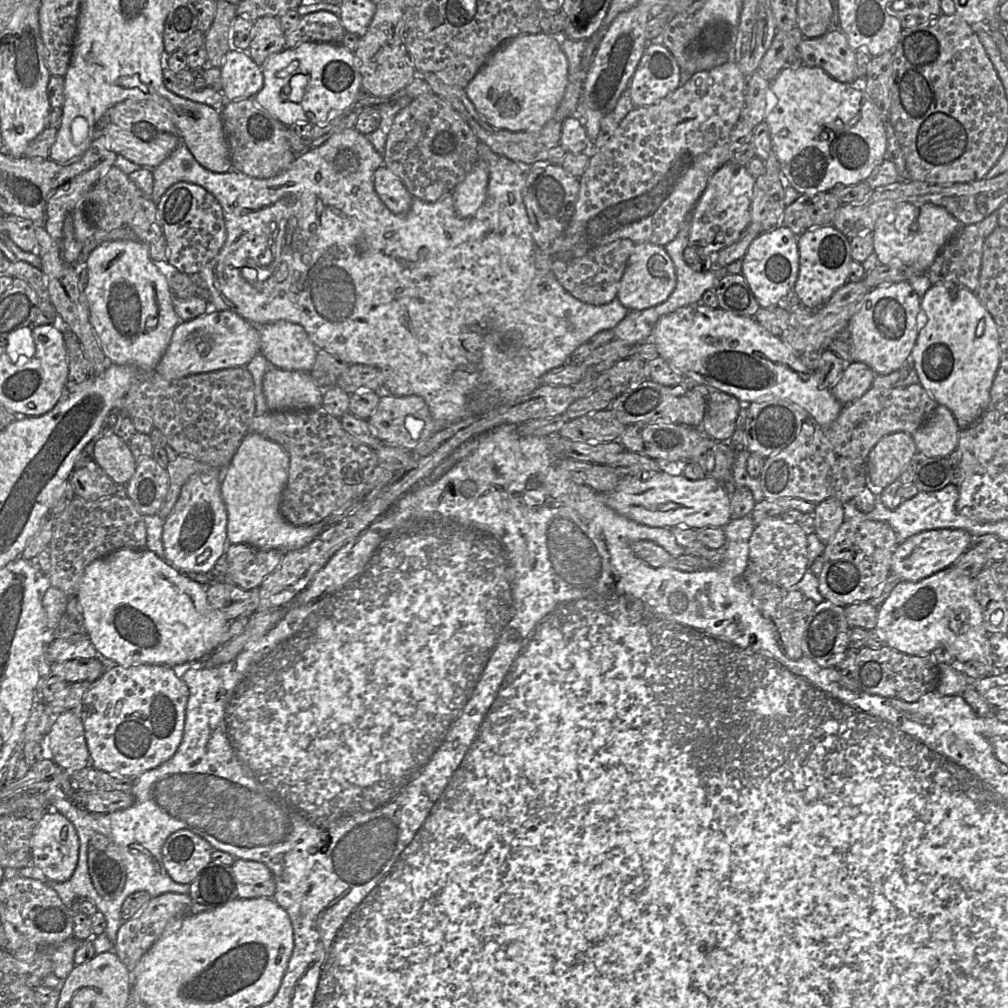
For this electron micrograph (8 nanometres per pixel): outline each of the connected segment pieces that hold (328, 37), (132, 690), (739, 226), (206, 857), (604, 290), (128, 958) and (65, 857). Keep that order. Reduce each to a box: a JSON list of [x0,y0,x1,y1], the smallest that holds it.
[[286,11,346,48],[80,664,191,778],[689,161,755,253],[162,829,214,884],[552,239,636,305],[113,893,193,973],[31,809,79,882]]

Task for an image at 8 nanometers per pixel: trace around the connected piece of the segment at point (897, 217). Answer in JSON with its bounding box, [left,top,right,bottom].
[873,203,962,272]

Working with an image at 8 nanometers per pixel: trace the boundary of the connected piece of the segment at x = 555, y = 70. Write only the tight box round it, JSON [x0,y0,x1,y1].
[466,34,569,132]

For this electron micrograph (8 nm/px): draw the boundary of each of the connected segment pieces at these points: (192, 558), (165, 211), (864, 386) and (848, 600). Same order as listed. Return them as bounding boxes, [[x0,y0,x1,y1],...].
[[162,475,230,573],[157,182,225,275],[831,363,875,405],[818,519,899,607]]

